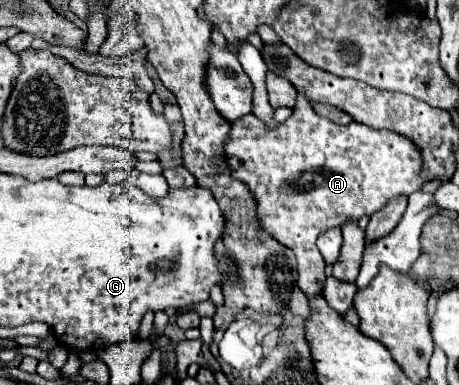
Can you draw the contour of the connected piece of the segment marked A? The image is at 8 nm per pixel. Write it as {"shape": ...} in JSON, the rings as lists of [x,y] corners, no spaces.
{"shape":[[[303,95],[297,97],[297,105],[291,117],[277,127],[265,125],[253,113],[239,117],[227,135],[223,153],[231,177],[245,183],[249,191],[253,191],[259,225],[267,233],[271,233],[275,241],[295,253],[299,273],[297,285],[311,297],[321,295],[325,283],[323,269],[326,263],[315,245],[317,237],[329,227],[357,223],[361,217],[369,217],[379,211],[393,195],[411,195],[423,185],[423,179],[419,177],[419,149],[407,137],[391,131],[373,131],[371,127],[361,123],[351,123],[345,127],[331,123],[329,119],[319,117]]]}

